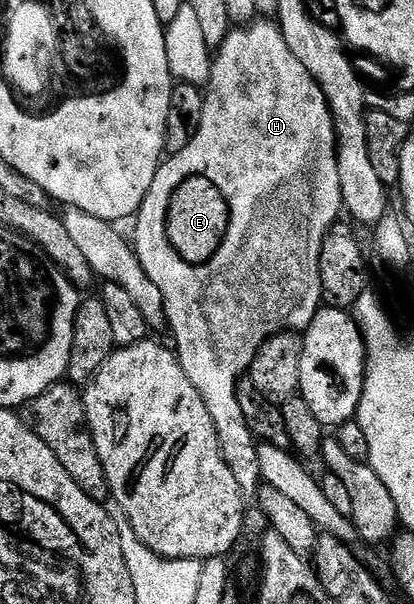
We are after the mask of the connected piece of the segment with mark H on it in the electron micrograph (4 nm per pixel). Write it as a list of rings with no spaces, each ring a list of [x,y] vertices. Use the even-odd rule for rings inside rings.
[[[254,21],[230,30],[229,36],[223,41],[223,45],[216,48],[213,55],[213,68],[204,97],[203,121],[199,121],[199,129],[195,133],[195,137],[191,137],[191,145],[187,145],[187,149],[183,149],[179,153],[169,155],[155,173],[155,181],[151,181],[151,189],[147,189],[147,197],[136,213],[135,224],[137,223],[137,228],[134,229],[133,235],[131,234],[131,242],[143,269],[147,273],[147,277],[151,277],[151,281],[155,281],[155,285],[159,285],[159,293],[163,293],[167,327],[170,332],[173,330],[173,339],[177,342],[177,347],[175,346],[177,360],[181,363],[183,373],[187,373],[191,385],[195,385],[199,397],[203,397],[203,401],[207,405],[207,413],[211,413],[211,421],[215,421],[215,429],[221,442],[223,461],[227,461],[227,469],[231,469],[231,473],[235,473],[235,481],[239,481],[241,494],[246,497],[253,497],[256,496],[258,487],[262,486],[263,483],[259,469],[258,444],[247,425],[247,417],[243,417],[243,409],[239,409],[237,383],[248,376],[249,366],[255,361],[257,351],[272,335],[278,335],[281,331],[304,332],[305,328],[311,325],[315,313],[321,310],[323,306],[321,298],[323,241],[329,236],[329,230],[334,223],[338,222],[340,215],[337,214],[342,214],[343,211],[336,157],[337,136],[333,130],[333,114],[323,97],[323,91],[319,89],[314,78],[307,73],[307,69],[303,69],[303,63],[299,61],[299,57],[295,57],[295,53],[291,53],[291,49],[287,49],[287,41],[283,37],[281,28],[273,21]],[[189,173],[205,173],[209,177],[209,181],[213,183],[213,189],[219,193],[219,197],[225,205],[225,211],[227,211],[225,231],[221,235],[219,245],[213,251],[215,255],[211,257],[209,263],[203,263],[203,265],[185,265],[185,263],[177,261],[177,255],[167,245],[167,241],[171,243],[171,233],[169,233],[171,207],[173,207],[173,201],[175,201],[175,195],[179,193],[179,189],[185,187],[185,181],[179,181],[179,179],[183,179]]]

